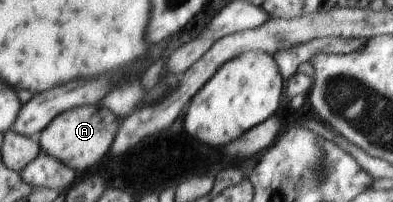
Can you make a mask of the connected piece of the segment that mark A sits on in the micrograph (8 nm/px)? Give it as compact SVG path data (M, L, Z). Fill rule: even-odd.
M92 104L70 109L61 113L37 137L42 152L48 153L64 162L77 173L84 173L100 163L100 159L111 149L112 137L116 133L116 117L104 105Z

